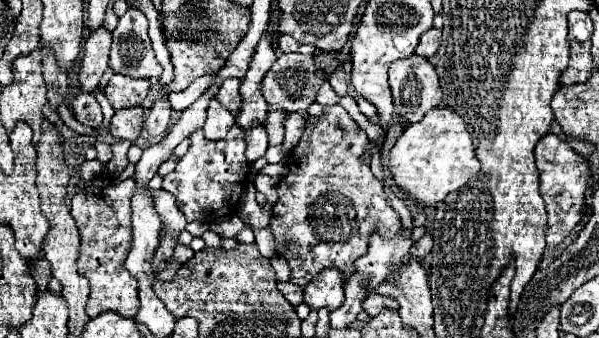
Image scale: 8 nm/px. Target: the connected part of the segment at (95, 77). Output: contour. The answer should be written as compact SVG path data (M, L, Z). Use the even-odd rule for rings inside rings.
M101 26L97 28L97 32L89 34L79 70L79 82L85 92L93 92L99 86L103 72L107 70L109 44L111 44L111 32L107 28Z

